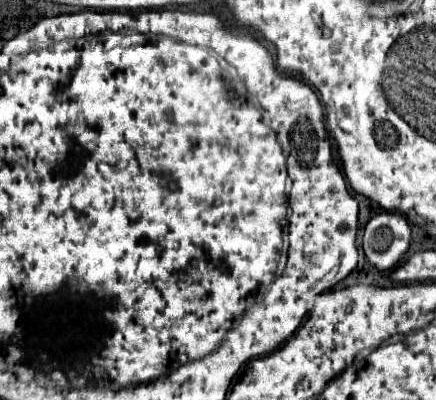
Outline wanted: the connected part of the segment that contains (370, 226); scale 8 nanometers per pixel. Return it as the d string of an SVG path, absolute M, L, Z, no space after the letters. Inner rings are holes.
M380 212L364 228L364 254L378 270L392 270L410 246L410 226L398 212Z

